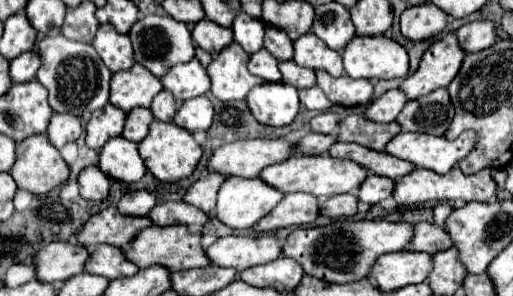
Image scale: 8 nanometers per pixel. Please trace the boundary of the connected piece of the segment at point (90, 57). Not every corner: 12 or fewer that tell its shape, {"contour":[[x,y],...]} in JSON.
{"contour":[[38,44],[38,82],[54,112],[108,104],[112,72],[92,44]]}

